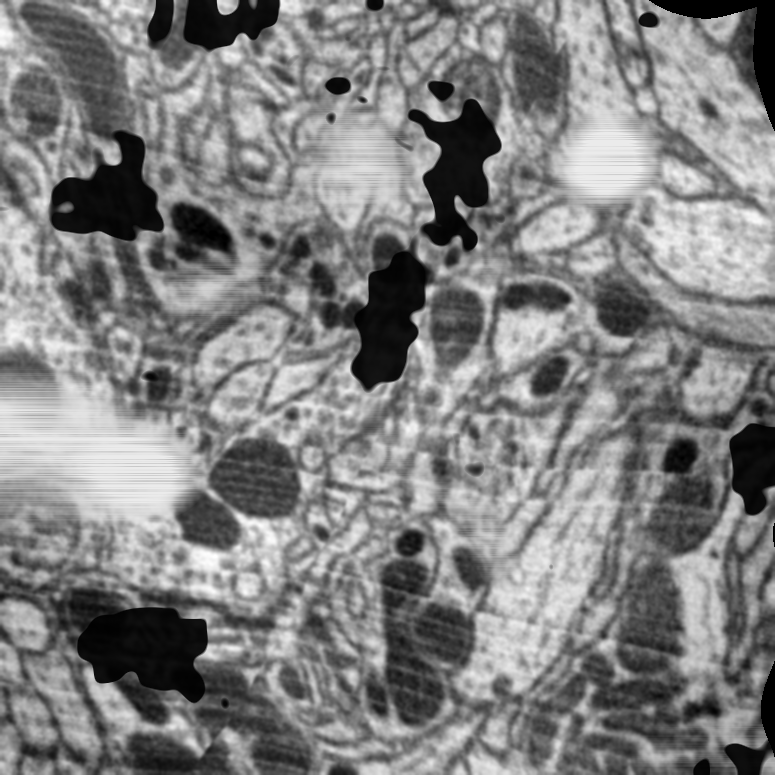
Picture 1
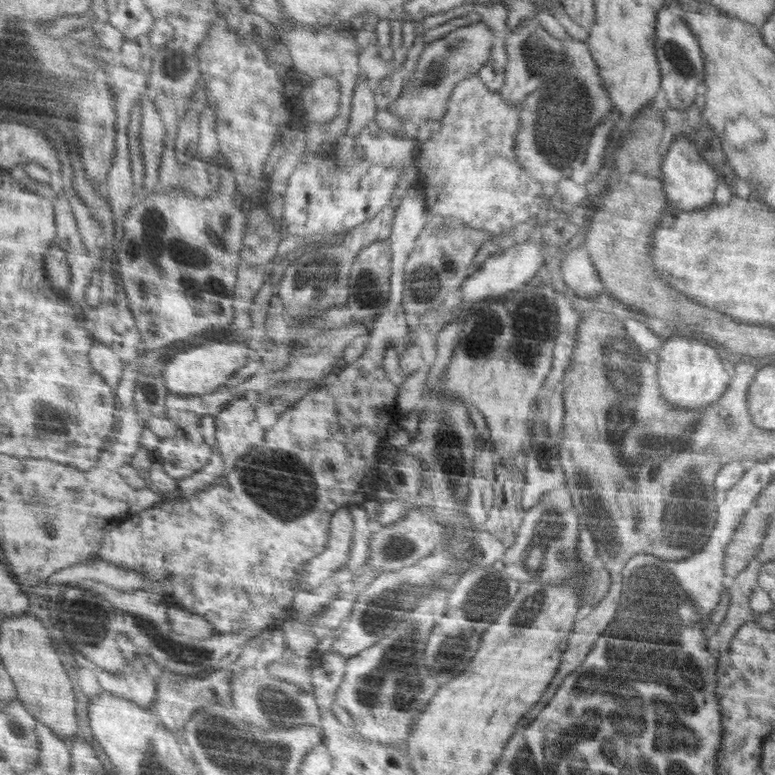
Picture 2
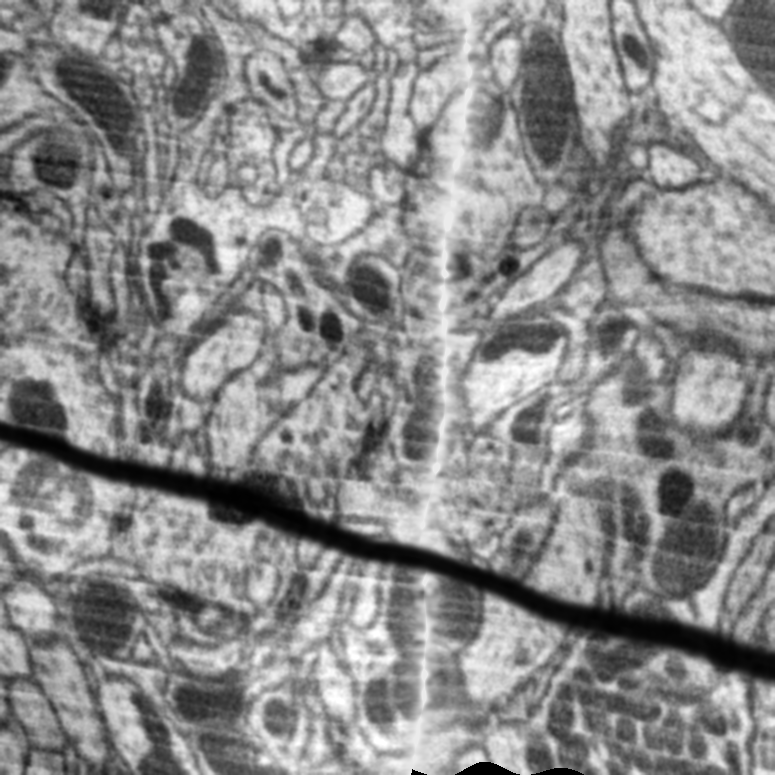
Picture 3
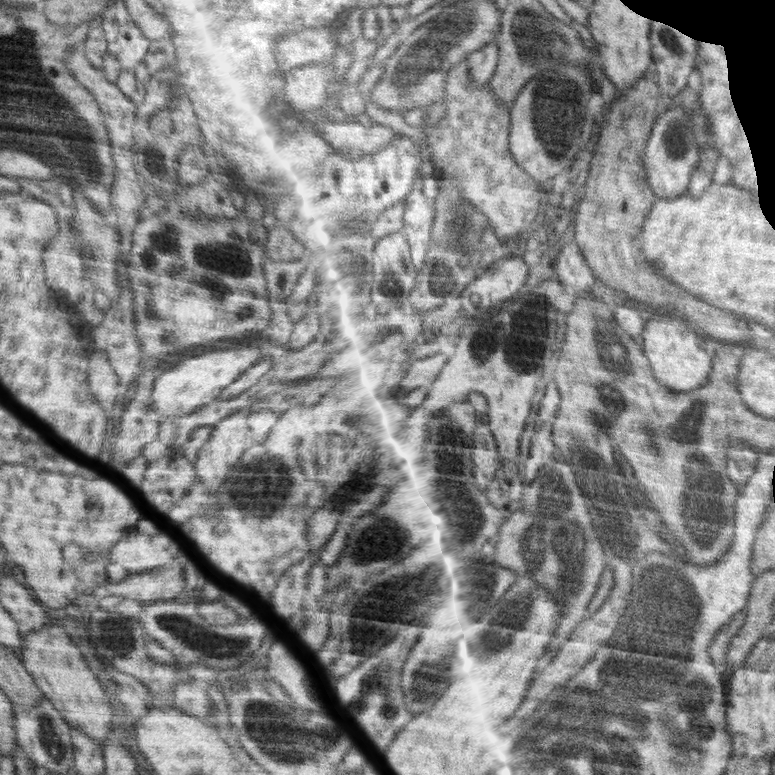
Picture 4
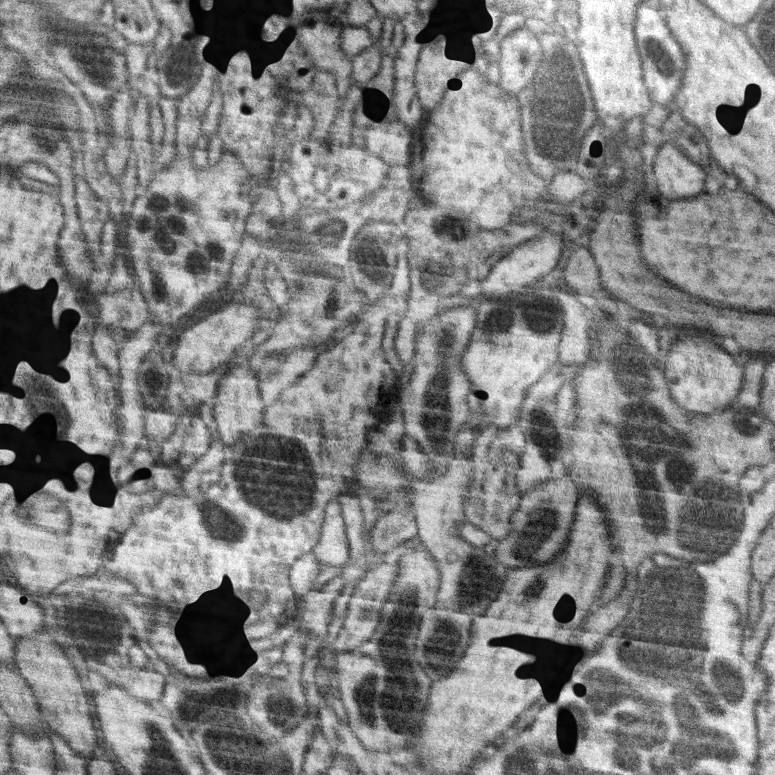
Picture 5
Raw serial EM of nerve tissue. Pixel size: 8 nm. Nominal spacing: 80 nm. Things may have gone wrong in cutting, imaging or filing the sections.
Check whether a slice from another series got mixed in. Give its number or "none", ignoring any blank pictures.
none

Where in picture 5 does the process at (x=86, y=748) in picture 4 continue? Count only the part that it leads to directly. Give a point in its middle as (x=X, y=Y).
(x=73, y=772)

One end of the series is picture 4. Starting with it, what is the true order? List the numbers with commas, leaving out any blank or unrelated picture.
4, 2, 5, 3, 1

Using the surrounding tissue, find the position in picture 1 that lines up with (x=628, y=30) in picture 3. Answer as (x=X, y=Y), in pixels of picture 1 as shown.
(x=630, y=31)

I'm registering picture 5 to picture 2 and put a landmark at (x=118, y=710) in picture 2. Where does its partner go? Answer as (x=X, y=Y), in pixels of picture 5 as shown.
(x=131, y=713)

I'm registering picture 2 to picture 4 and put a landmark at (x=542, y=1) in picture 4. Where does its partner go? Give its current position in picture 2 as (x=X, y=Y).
(x=546, y=21)

